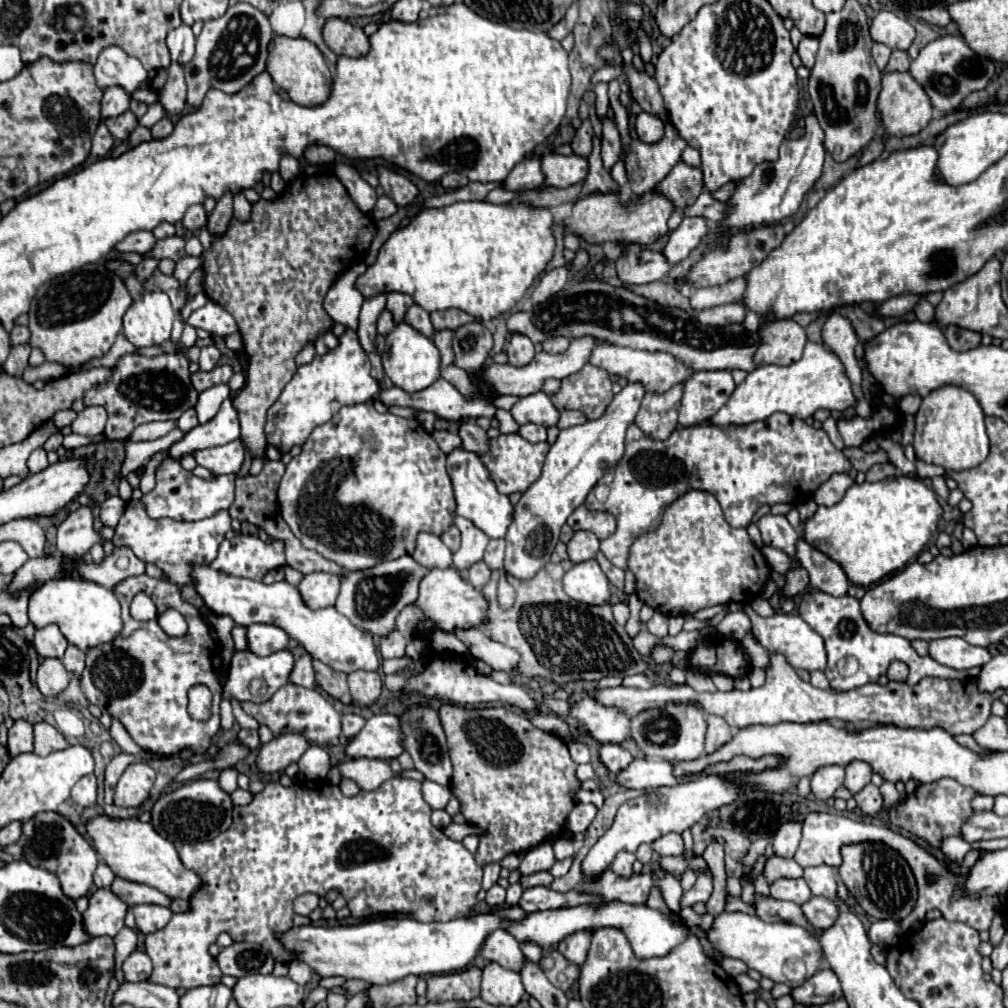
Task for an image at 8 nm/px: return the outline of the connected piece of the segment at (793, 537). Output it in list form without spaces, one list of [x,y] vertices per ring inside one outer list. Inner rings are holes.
[[[764,515],[756,525],[762,533],[764,545],[774,549],[784,549],[784,553],[788,553],[792,561],[796,561],[796,541],[800,533],[788,523],[784,515],[778,515],[778,517]]]

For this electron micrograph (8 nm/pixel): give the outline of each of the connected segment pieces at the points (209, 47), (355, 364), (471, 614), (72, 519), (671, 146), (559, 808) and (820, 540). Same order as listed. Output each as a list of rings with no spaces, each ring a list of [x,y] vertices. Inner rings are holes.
[[[248,3],[232,5],[222,17],[206,21],[200,37],[196,39],[196,53],[192,61],[184,65],[190,107],[200,107],[210,89],[220,89],[228,95],[244,89],[248,81],[266,69],[270,41],[272,27],[268,17]]]
[[[346,329],[338,337],[338,345],[326,355],[316,355],[312,363],[298,367],[292,381],[284,387],[278,401],[268,411],[266,439],[280,453],[288,453],[294,445],[304,445],[314,427],[330,421],[342,407],[366,403],[380,391],[380,381],[372,377],[368,353],[362,349],[356,333]]]
[[[454,567],[448,569],[430,569],[430,573],[420,583],[420,595],[416,605],[424,611],[424,615],[434,621],[442,631],[456,631],[456,629],[472,629],[482,627],[488,613],[488,599],[482,591],[474,589],[470,581]]]
[[[82,505],[78,511],[70,513],[66,521],[58,527],[56,547],[62,555],[86,555],[94,544],[102,545],[105,555],[110,555],[114,549],[112,540],[103,539],[92,529],[92,507]]]
[[[672,123],[666,125],[666,133],[658,143],[644,143],[634,139],[630,153],[624,159],[632,191],[640,195],[654,189],[680,161],[686,145],[688,143],[676,133]]]
[[[446,703],[440,707],[440,721],[446,731],[448,751],[454,765],[450,783],[452,795],[460,801],[466,821],[488,831],[480,837],[480,847],[476,851],[478,865],[502,861],[508,853],[532,849],[552,833],[564,829],[566,815],[574,807],[574,793],[580,787],[574,775],[576,763],[572,761],[566,743],[552,733],[536,729],[526,717],[506,709],[462,709]]]
[[[896,475],[876,483],[854,483],[840,503],[818,507],[816,513],[806,519],[802,537],[808,545],[816,545],[816,549],[828,553],[832,561],[840,561],[850,583],[866,587],[902,569],[918,555],[928,545],[932,531],[936,531],[940,515],[942,507],[932,487],[924,485],[920,479]]]

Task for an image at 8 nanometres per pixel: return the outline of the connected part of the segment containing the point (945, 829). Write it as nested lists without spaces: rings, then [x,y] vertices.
[[[940,779],[934,783],[922,783],[916,787],[914,793],[910,793],[904,803],[890,809],[890,823],[896,827],[902,827],[910,833],[916,833],[924,837],[930,845],[938,847],[940,841],[948,835],[960,835],[960,825],[966,821],[966,817],[972,813],[970,801],[976,793],[968,787],[962,787],[960,783],[952,779]]]

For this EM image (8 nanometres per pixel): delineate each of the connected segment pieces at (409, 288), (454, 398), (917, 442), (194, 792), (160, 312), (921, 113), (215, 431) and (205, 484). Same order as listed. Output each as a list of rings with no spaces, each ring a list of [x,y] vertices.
[[[460,201],[440,209],[422,209],[406,227],[398,227],[382,245],[374,265],[370,265],[354,283],[354,287],[372,299],[380,293],[406,293],[428,313],[440,309],[460,309],[468,315],[490,321],[510,311],[534,279],[552,259],[552,213],[542,207],[522,203],[494,205],[488,201]]]
[[[438,379],[430,387],[416,391],[416,393],[406,393],[398,387],[382,387],[378,393],[376,401],[384,403],[386,407],[398,405],[398,407],[412,407],[418,411],[432,411],[442,419],[448,421],[460,421],[462,417],[494,417],[496,407],[490,405],[490,401],[464,401],[462,395],[458,393],[456,387],[452,387],[446,379]]]
[[[946,385],[934,389],[922,399],[915,415],[913,447],[916,457],[950,471],[964,471],[980,465],[988,457],[988,435],[984,427],[984,411],[972,393],[962,387]]]
[[[196,779],[196,781],[184,783],[180,789],[168,795],[162,795],[154,803],[152,825],[162,837],[166,837],[176,847],[180,847],[182,843],[212,839],[224,829],[228,829],[232,823],[232,809],[234,809],[234,803],[230,795],[218,785],[216,779]]]
[[[164,291],[144,293],[124,315],[124,335],[136,347],[152,347],[170,339],[174,309]]]
[[[884,73],[882,77],[882,91],[878,97],[878,115],[880,115],[880,127],[888,135],[914,135],[922,131],[930,119],[932,119],[932,103],[928,101],[928,95],[924,93],[924,87],[908,73]]]
[[[228,397],[224,399],[220,411],[206,425],[198,425],[190,433],[186,433],[182,441],[174,443],[168,449],[168,455],[180,459],[184,453],[194,453],[196,449],[224,445],[234,441],[236,437],[240,437],[240,423],[232,407],[232,399]]]
[[[164,459],[156,471],[156,487],[148,493],[148,495],[142,495],[142,505],[148,513],[148,517],[152,519],[162,519],[162,517],[168,517],[168,519],[176,519],[176,521],[198,521],[198,519],[206,519],[206,517],[212,517],[216,515],[218,511],[226,511],[232,507],[232,501],[234,501],[234,481],[236,481],[236,475],[214,475],[212,479],[200,479],[196,475],[192,475],[190,471],[182,469],[180,461],[168,461]]]

